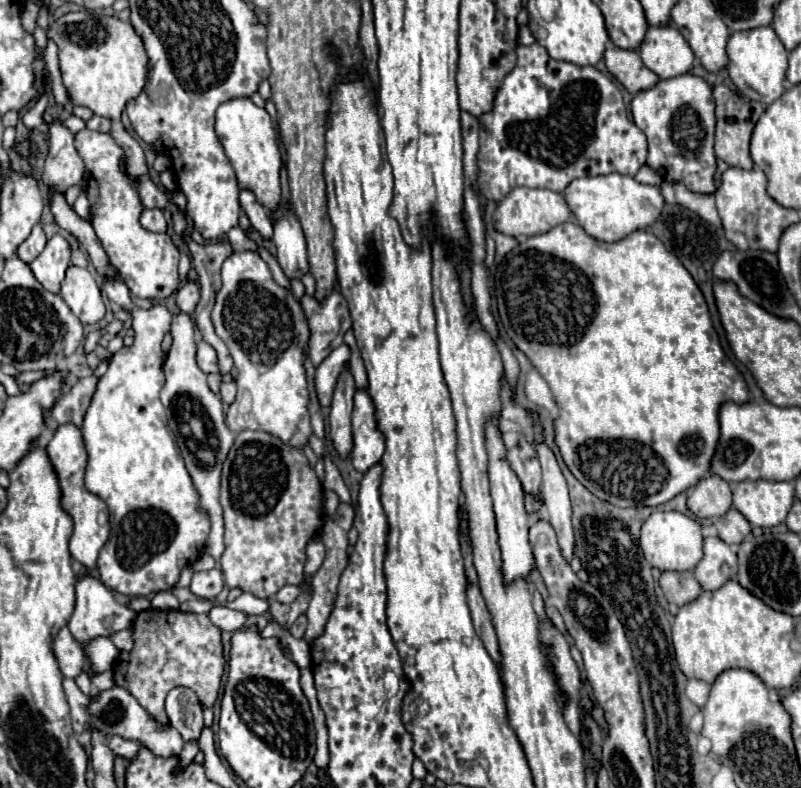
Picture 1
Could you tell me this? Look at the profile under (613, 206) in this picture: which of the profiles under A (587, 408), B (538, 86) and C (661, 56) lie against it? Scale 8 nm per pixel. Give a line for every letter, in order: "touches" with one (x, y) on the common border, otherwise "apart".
A: touches (602, 239)
B: touches (597, 175)
C: apart

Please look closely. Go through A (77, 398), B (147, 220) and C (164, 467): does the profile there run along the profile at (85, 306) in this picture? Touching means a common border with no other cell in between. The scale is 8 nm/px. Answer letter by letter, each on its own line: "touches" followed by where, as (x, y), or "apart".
A: apart
B: apart
C: touches (102, 292)

